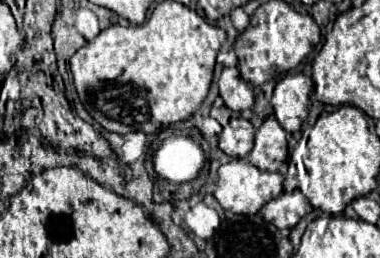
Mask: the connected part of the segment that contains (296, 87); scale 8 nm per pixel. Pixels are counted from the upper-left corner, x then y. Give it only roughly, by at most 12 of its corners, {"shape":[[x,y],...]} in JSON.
{"shape":[[301,72],[275,86],[271,106],[289,134],[309,114],[313,80]]}

